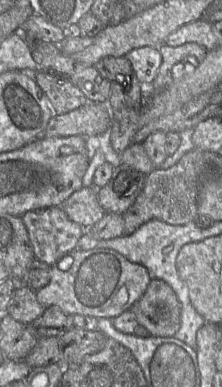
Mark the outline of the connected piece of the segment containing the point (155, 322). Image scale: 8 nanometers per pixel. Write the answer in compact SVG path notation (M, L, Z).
M151 279L143 295L131 306L130 310L133 312L138 324L145 327L152 336L174 337L180 328L181 303L172 287L164 280Z

